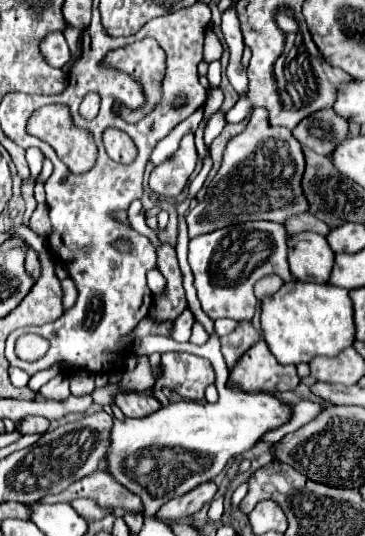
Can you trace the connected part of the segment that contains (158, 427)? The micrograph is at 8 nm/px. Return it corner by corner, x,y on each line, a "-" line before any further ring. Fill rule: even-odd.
146,336
134,342
134,352
136,354
194,352
198,356
204,356
214,366
219,394
216,404
198,404
182,400
172,402
146,418
118,420
114,417
109,404
103,407
114,418
110,444
104,454
106,472
132,494
140,496
144,516
150,516
150,520
154,520
156,512
164,502
186,494
188,490
206,480
214,480
214,476
218,476
232,458
250,450
264,432
274,430
290,420
290,408
278,398
262,392
256,394
232,392
224,386
229,371
220,352
218,336
212,336
204,346
180,344
172,338
162,336
-
162,452
166,452
166,458
162,456

